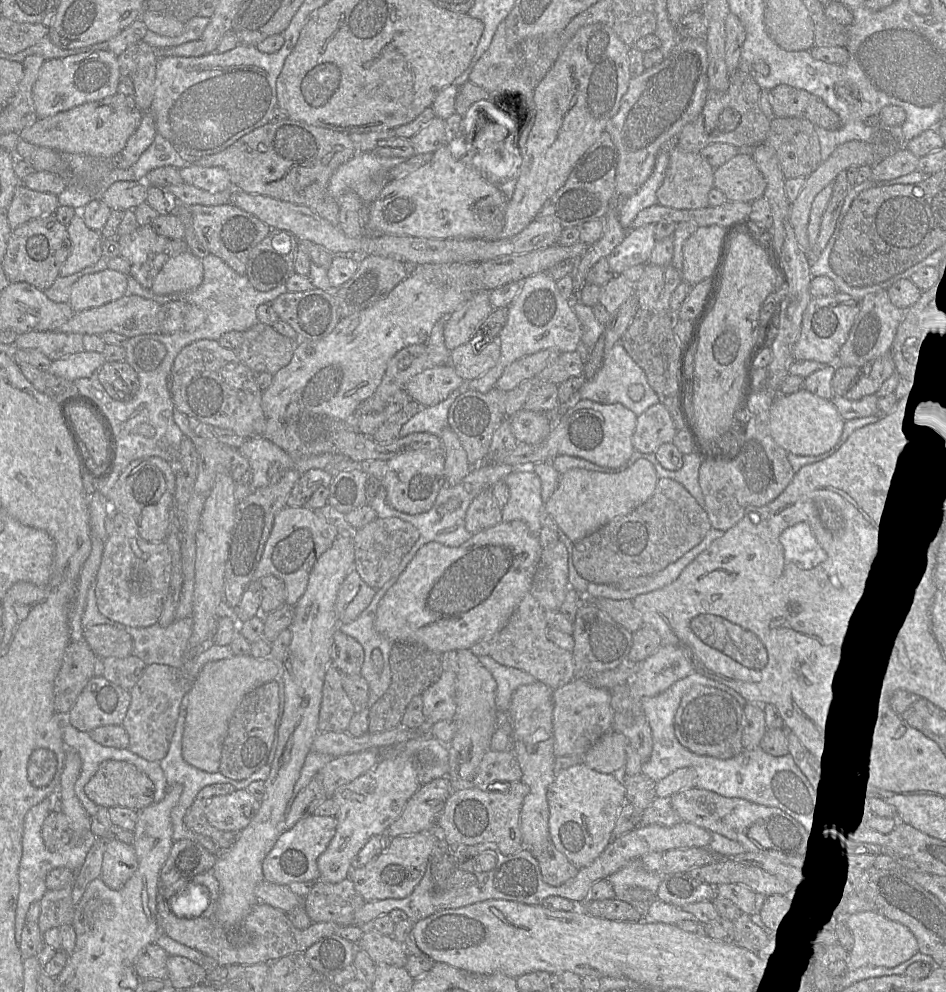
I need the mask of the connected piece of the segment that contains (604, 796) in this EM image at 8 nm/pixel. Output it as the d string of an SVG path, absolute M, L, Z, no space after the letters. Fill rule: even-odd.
M584 763L556 775L547 790L549 835L554 846L577 868L589 866L613 839L613 828L626 802L626 789L619 774L597 772Z

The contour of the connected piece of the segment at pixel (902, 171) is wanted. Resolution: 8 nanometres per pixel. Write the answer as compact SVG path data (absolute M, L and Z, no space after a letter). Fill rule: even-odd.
M907 147L887 157L873 167L871 178L875 182L886 182L917 171L920 159Z

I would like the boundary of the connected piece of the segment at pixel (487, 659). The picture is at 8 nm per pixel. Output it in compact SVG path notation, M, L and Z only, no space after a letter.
M488 655L478 656L480 662L487 668L497 683L495 704L498 710L507 713L511 698L515 690L537 680L529 673L504 666Z

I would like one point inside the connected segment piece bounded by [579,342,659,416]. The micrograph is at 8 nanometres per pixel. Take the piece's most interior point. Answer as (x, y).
(610, 384)

